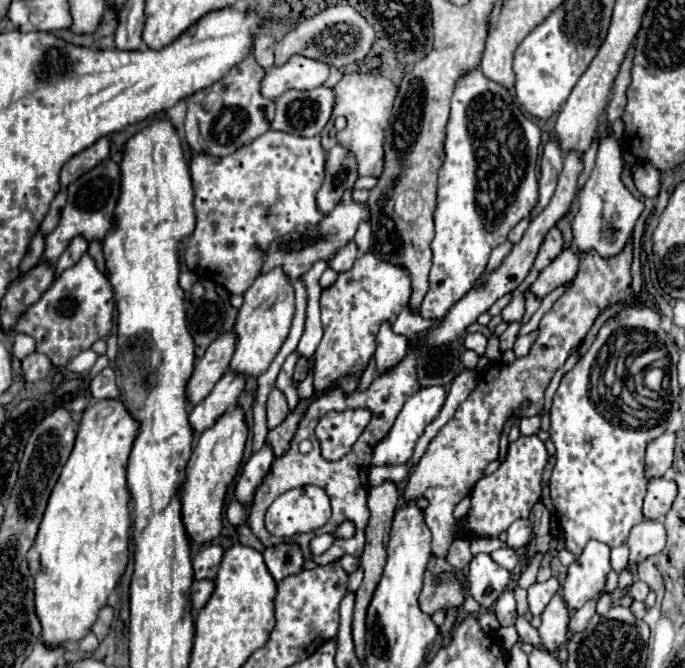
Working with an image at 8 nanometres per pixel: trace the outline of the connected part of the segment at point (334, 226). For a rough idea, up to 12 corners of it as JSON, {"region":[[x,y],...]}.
{"region":[[346,196],[308,228],[270,244],[262,272],[282,266],[290,280],[332,260],[368,204]]}

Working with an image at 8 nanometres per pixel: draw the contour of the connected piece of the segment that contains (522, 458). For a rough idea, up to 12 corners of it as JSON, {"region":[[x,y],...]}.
{"region":[[538,436],[510,444],[470,494],[464,534],[528,518],[548,460]]}

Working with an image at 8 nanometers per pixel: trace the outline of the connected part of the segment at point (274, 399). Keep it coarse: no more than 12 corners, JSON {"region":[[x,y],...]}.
{"region":[[272,388],[266,400],[268,430],[288,416],[282,390]]}

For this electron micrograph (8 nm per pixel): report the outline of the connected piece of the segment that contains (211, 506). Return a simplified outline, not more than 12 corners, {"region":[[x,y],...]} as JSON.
{"region":[[240,406],[206,428],[188,462],[182,522],[194,544],[222,530],[248,426]]}

